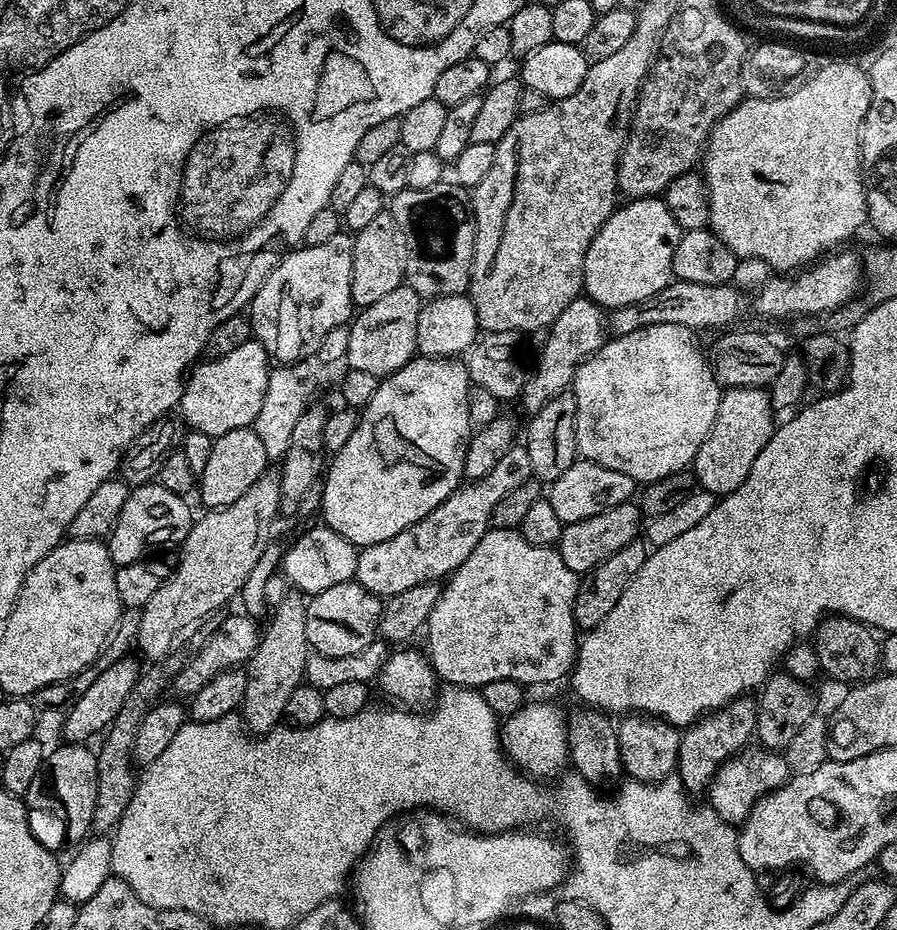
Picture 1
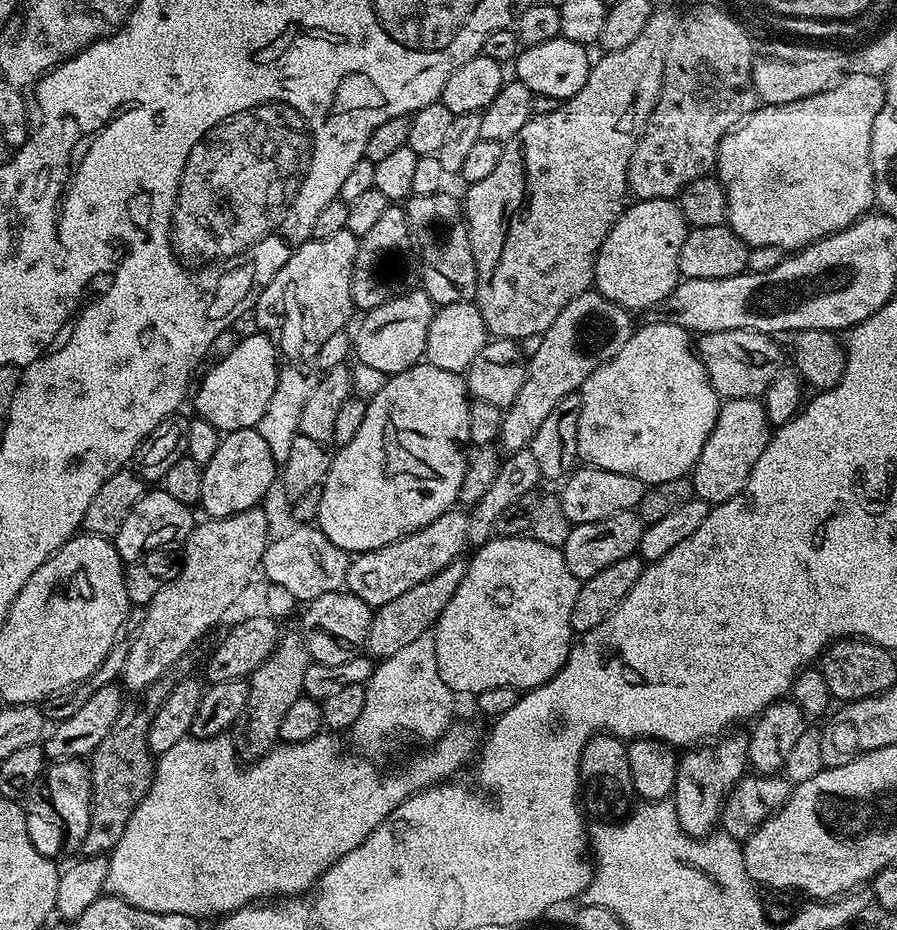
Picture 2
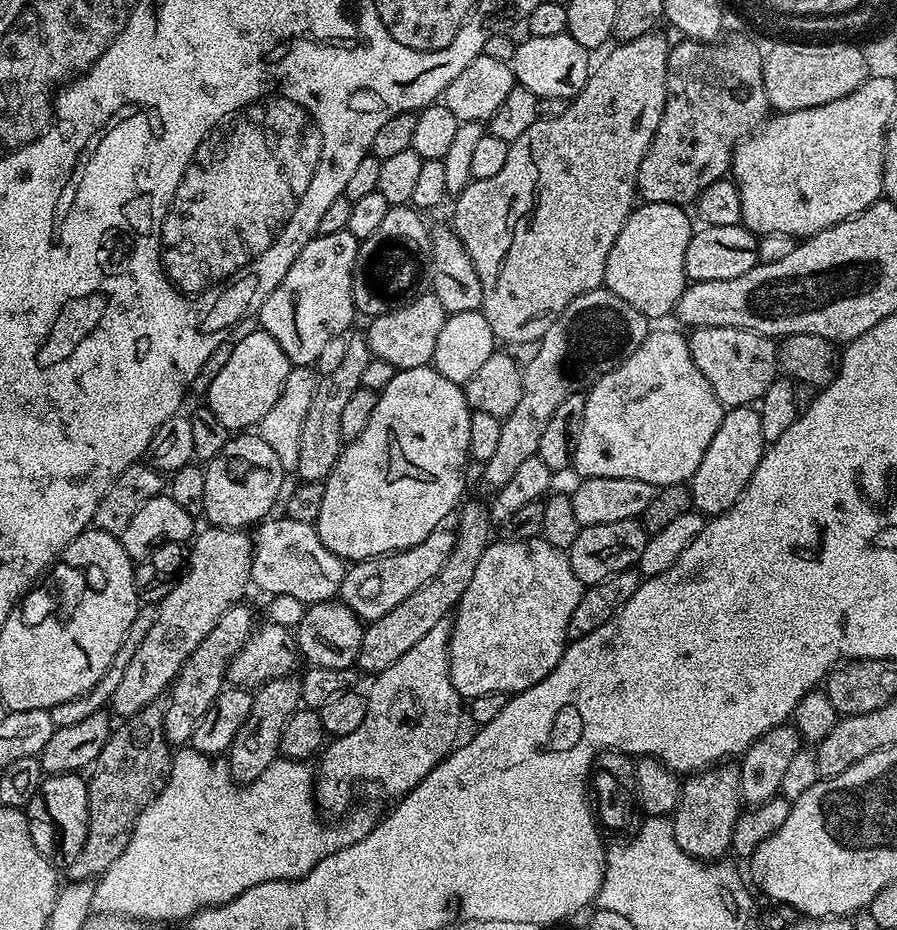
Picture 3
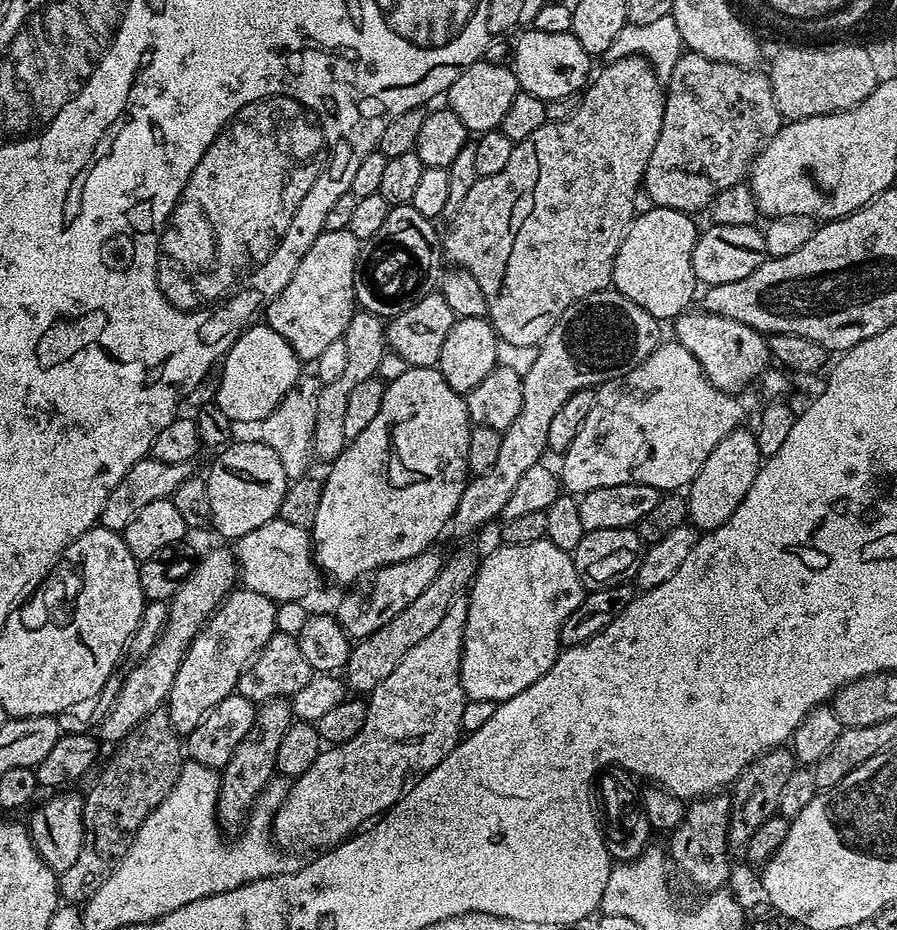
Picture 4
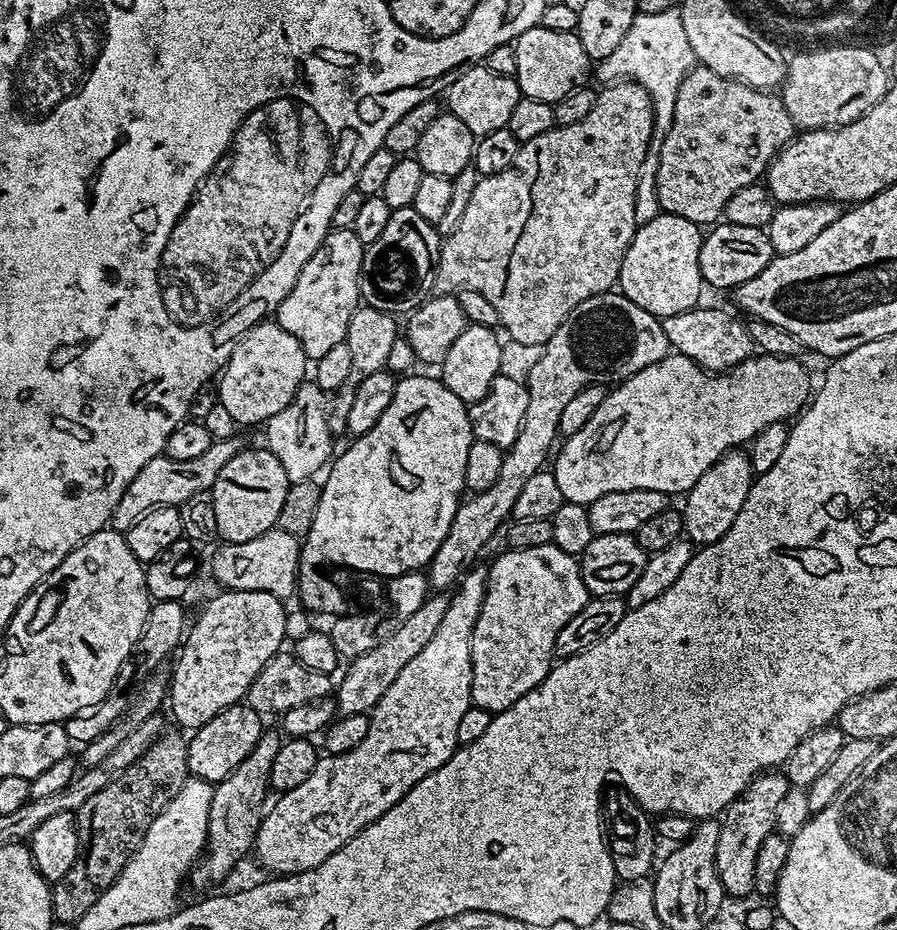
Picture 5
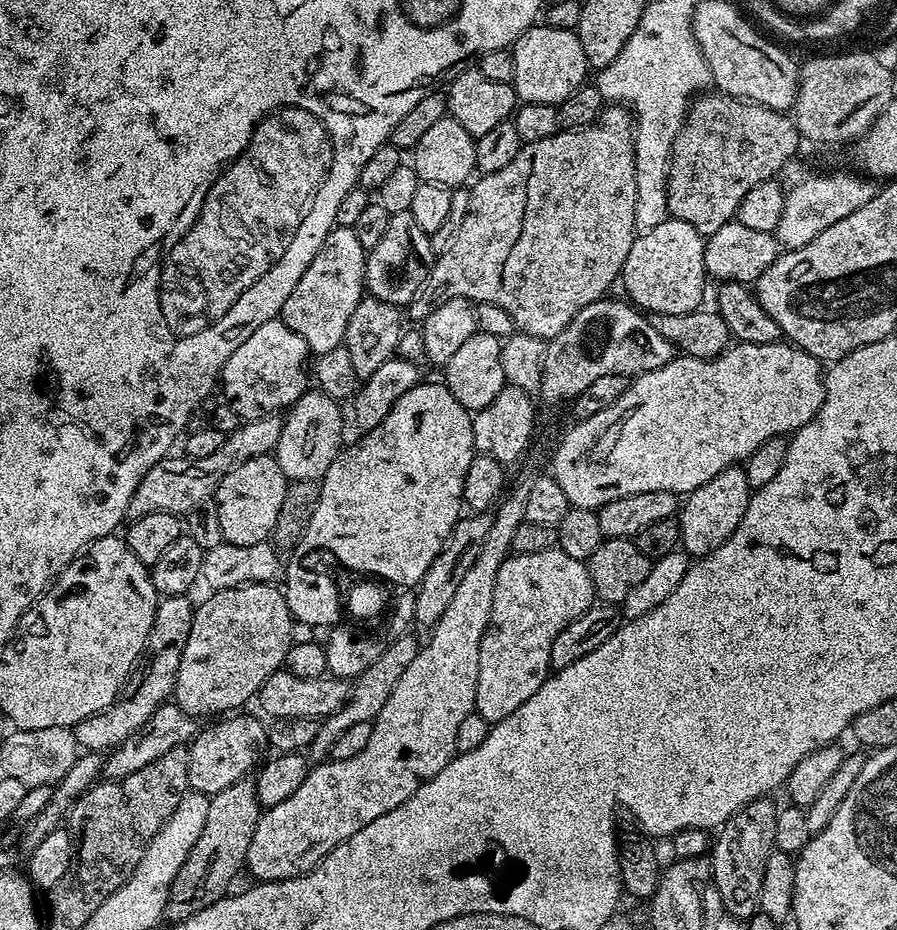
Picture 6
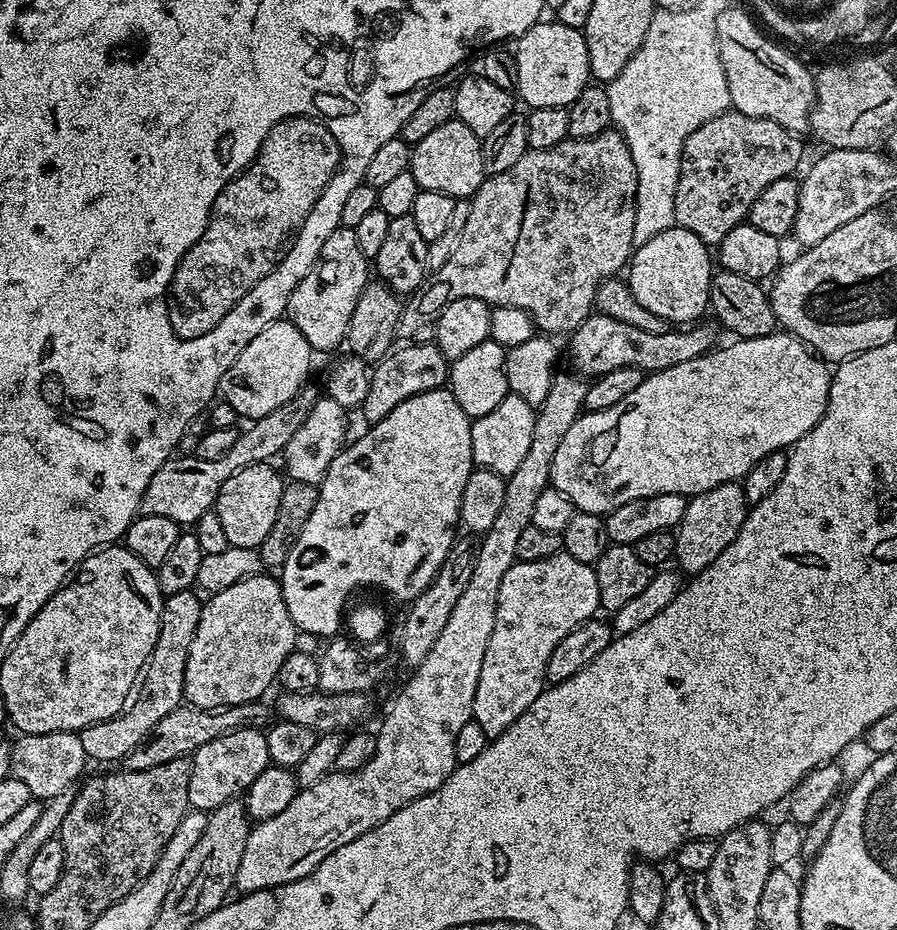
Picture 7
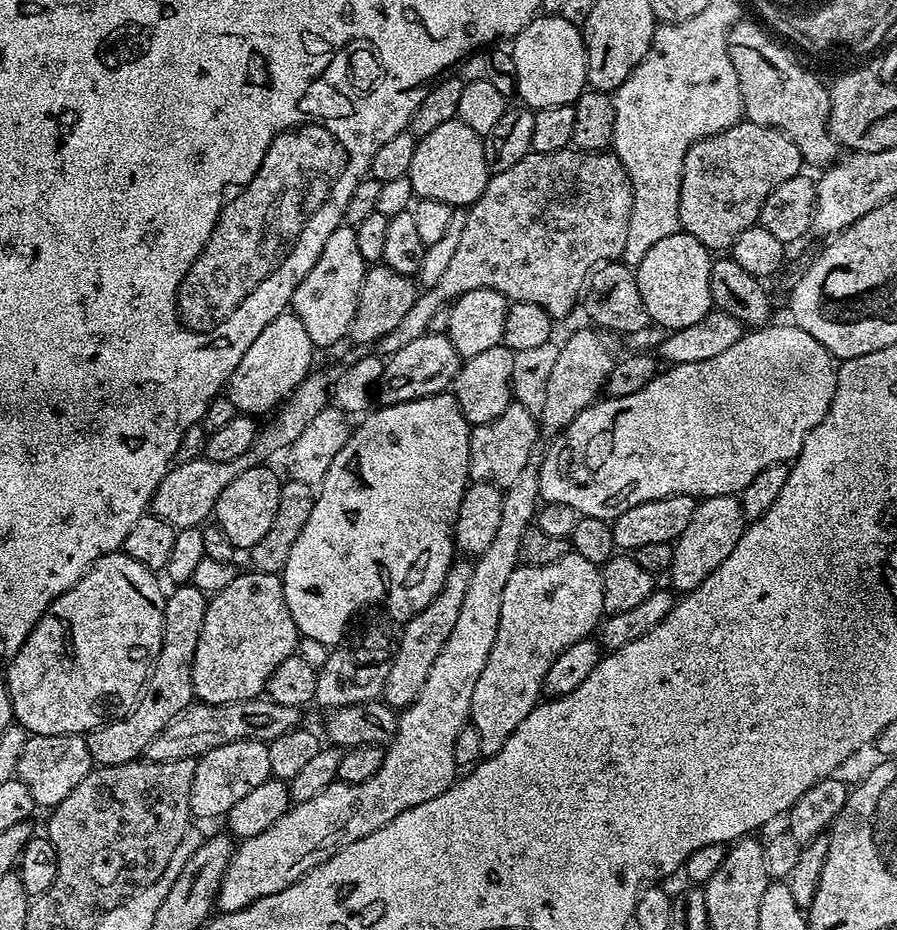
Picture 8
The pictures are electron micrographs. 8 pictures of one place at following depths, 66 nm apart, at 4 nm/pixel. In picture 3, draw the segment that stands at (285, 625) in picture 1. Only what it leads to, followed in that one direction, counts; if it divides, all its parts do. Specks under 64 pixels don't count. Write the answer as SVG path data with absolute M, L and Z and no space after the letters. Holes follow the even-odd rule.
M294 676L274 679L261 685L253 693L250 714L226 753L228 768L237 784L252 784L279 757L281 731L285 729L286 722L297 711L301 702L300 681Z

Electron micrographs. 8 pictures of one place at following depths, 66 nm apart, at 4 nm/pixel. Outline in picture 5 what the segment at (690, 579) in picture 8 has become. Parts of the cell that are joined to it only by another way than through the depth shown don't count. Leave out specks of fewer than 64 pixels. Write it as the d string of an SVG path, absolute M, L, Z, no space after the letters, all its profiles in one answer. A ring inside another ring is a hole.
M733 450L714 462L683 497L684 536L696 546L718 542L718 538L730 530L734 518L738 518L738 510L742 510L742 502L746 502L746 494L750 494L753 479L747 451Z

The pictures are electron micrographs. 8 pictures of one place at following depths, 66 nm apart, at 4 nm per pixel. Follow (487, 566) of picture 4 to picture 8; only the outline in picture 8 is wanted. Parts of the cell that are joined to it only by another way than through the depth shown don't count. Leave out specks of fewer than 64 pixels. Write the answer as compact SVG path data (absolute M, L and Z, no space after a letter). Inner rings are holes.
M571 550L558 558L558 562L550 562L546 566L521 564L514 574L510 574L506 590L502 590L498 634L494 638L490 658L486 658L486 666L482 666L482 678L478 678L474 686L470 723L474 730L478 730L478 738L482 738L481 757L498 754L498 750L506 746L510 734L518 730L518 722L522 722L522 718L526 718L526 714L536 707L544 690L546 670L550 670L554 658L558 658L558 654L562 654L568 646L574 646L574 642L589 639L595 628L597 631L605 615L603 577L601 565Z

